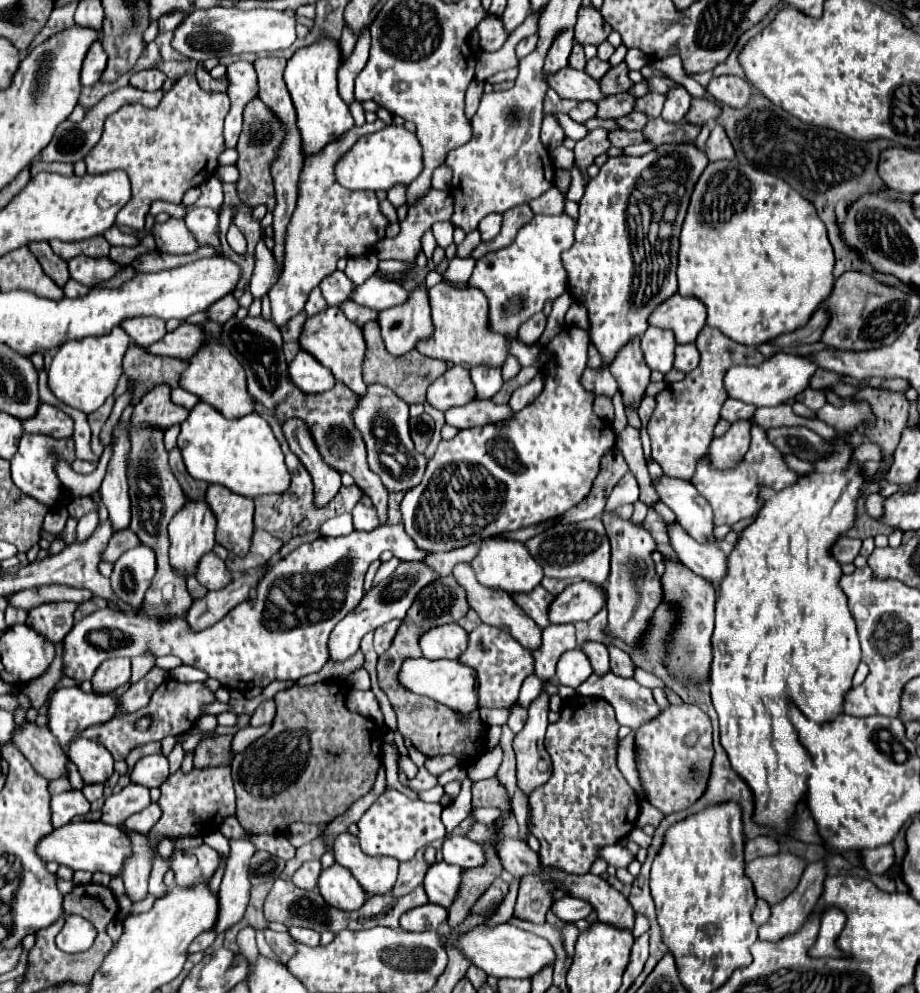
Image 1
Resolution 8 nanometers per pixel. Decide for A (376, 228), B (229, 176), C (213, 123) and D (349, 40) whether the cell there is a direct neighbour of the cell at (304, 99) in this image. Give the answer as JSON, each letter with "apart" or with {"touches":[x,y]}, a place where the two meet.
{"A":{"touches":[328,142]},"B":"apart","C":"apart","D":{"touches":[340,50]}}

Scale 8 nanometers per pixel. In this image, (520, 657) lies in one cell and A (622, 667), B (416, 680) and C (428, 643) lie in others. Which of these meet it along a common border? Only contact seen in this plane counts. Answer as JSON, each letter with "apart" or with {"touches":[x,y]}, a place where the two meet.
{"A":"apart","B":{"touches":[476,676]},"C":{"touches":[467,646]}}

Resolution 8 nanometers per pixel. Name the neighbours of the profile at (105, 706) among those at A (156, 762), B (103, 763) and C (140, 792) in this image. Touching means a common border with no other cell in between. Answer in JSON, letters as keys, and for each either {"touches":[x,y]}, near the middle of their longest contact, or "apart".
{"A":"apart","B":{"touches":[72,741]},"C":"apart"}

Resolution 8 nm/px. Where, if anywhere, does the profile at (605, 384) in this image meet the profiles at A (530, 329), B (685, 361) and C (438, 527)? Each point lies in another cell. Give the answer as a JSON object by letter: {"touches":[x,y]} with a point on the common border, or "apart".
{"A":"apart","B":"apart","C":{"touches":[583,385]}}

